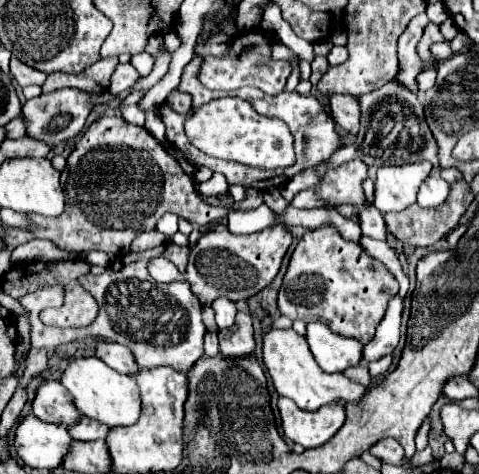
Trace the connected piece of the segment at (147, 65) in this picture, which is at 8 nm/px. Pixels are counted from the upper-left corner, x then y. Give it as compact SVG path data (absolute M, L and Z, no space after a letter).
M140 51L140 53L136 53L136 56L131 57L130 63L140 76L147 76L153 69L154 57L148 51Z

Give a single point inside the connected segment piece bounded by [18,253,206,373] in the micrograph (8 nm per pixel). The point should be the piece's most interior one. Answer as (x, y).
(160, 323)

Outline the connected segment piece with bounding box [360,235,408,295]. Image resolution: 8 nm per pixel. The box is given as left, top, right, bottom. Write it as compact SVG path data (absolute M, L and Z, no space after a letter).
M364 235L360 237L360 245L366 249L368 255L372 255L374 259L382 261L384 267L396 277L396 281L400 283L400 293L406 295L408 293L408 277L406 273L402 271L402 265L396 257L396 253L388 247L388 243L382 243L382 241L374 241L374 239L366 239Z

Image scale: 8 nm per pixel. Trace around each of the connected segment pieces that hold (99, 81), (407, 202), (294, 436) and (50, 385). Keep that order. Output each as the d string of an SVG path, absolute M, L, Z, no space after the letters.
M108 57L108 59L100 59L98 63L94 63L94 67L88 67L86 71L82 71L78 75L64 75L64 73L48 75L46 83L42 85L42 91L52 93L62 87L74 87L74 89L80 89L86 93L100 95L108 89L110 77L112 77L116 65L118 65L118 57Z
M408 163L400 167L380 167L376 173L374 207L380 213L402 211L416 201L422 181L430 175L432 163Z
M280 397L278 407L286 437L300 443L304 449L324 445L344 423L342 403L332 403L330 407L320 407L318 411L302 411L290 399Z
M46 381L38 387L36 399L32 403L34 415L46 423L70 427L80 421L80 413L74 407L72 395L58 381Z

